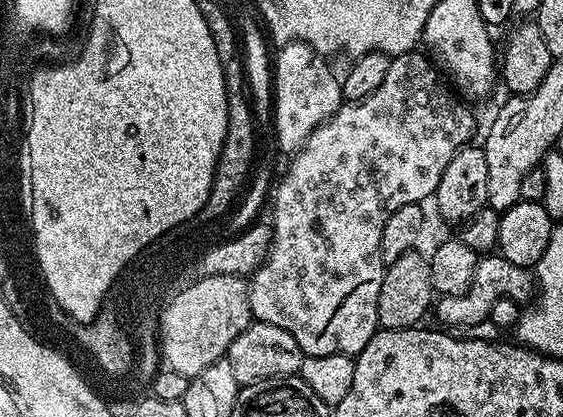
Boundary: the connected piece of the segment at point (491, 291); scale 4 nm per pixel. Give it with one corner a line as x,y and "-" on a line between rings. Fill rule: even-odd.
485,253
477,260
477,268
471,287
459,296
442,295
436,300
435,315
442,328
457,329
453,327
465,327
472,329
475,325
486,322
491,313
491,305
500,299
513,299
522,305
528,304
535,295
535,275
530,268
511,265
499,253

